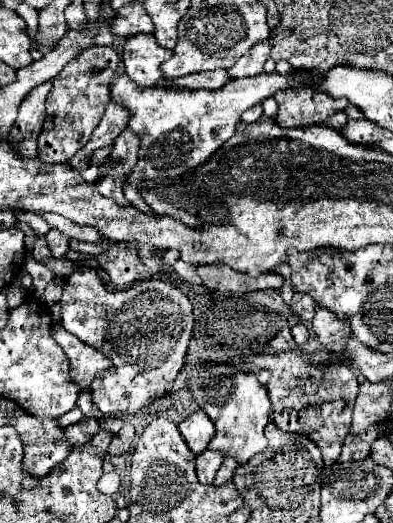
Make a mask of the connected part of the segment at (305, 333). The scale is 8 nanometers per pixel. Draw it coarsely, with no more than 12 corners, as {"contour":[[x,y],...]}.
{"contour":[[297,323],[291,333],[295,343],[301,347],[309,339],[305,323]]}

